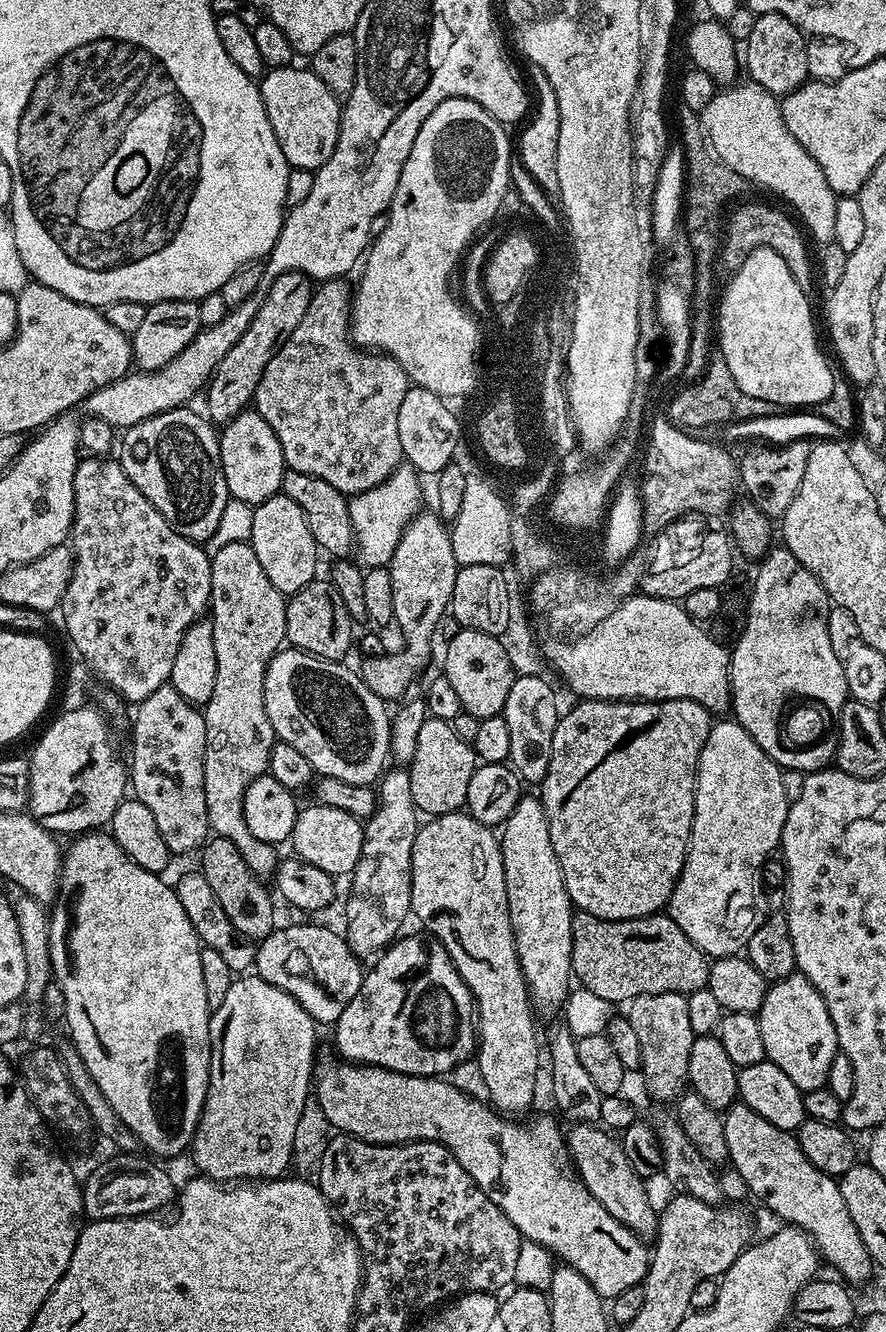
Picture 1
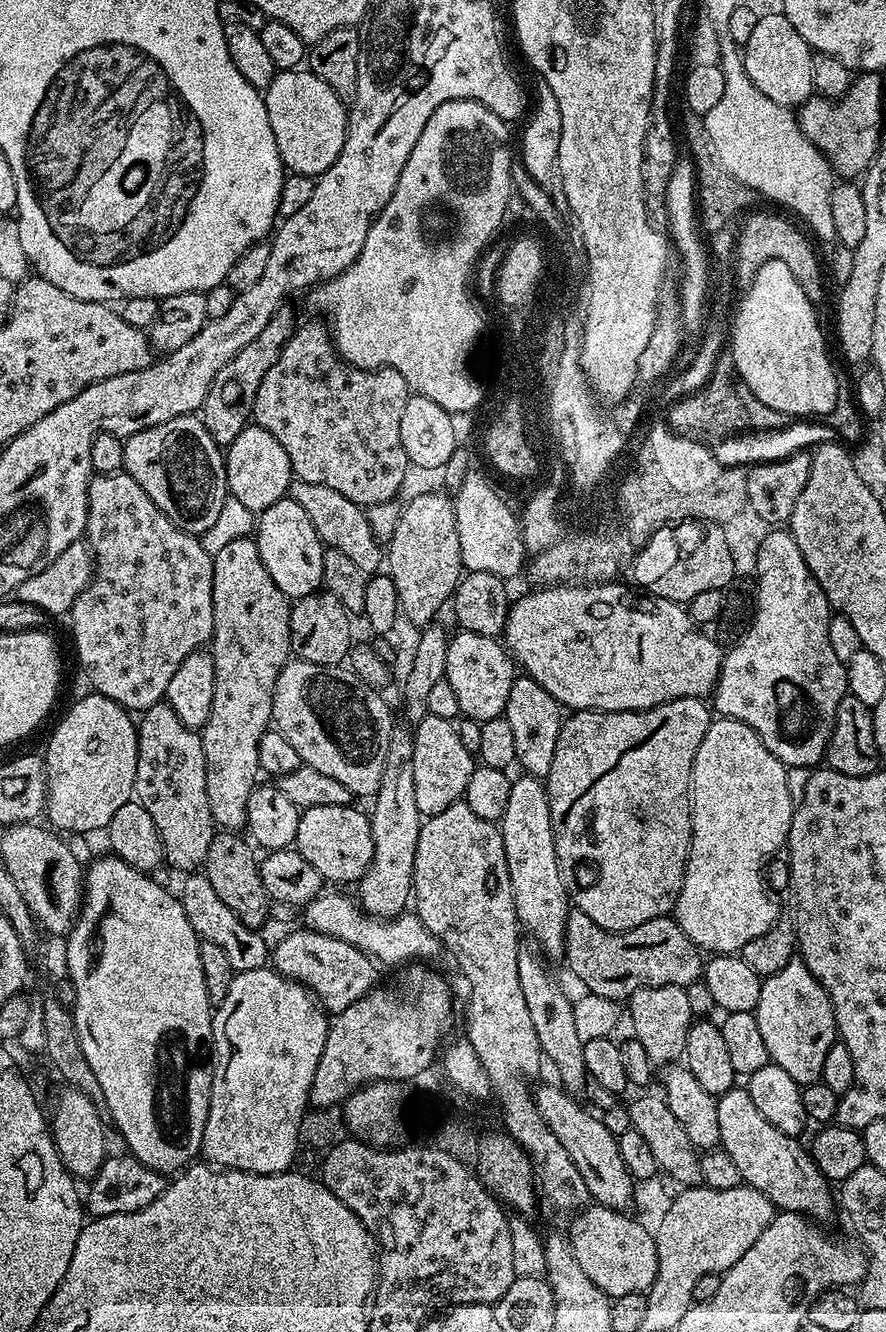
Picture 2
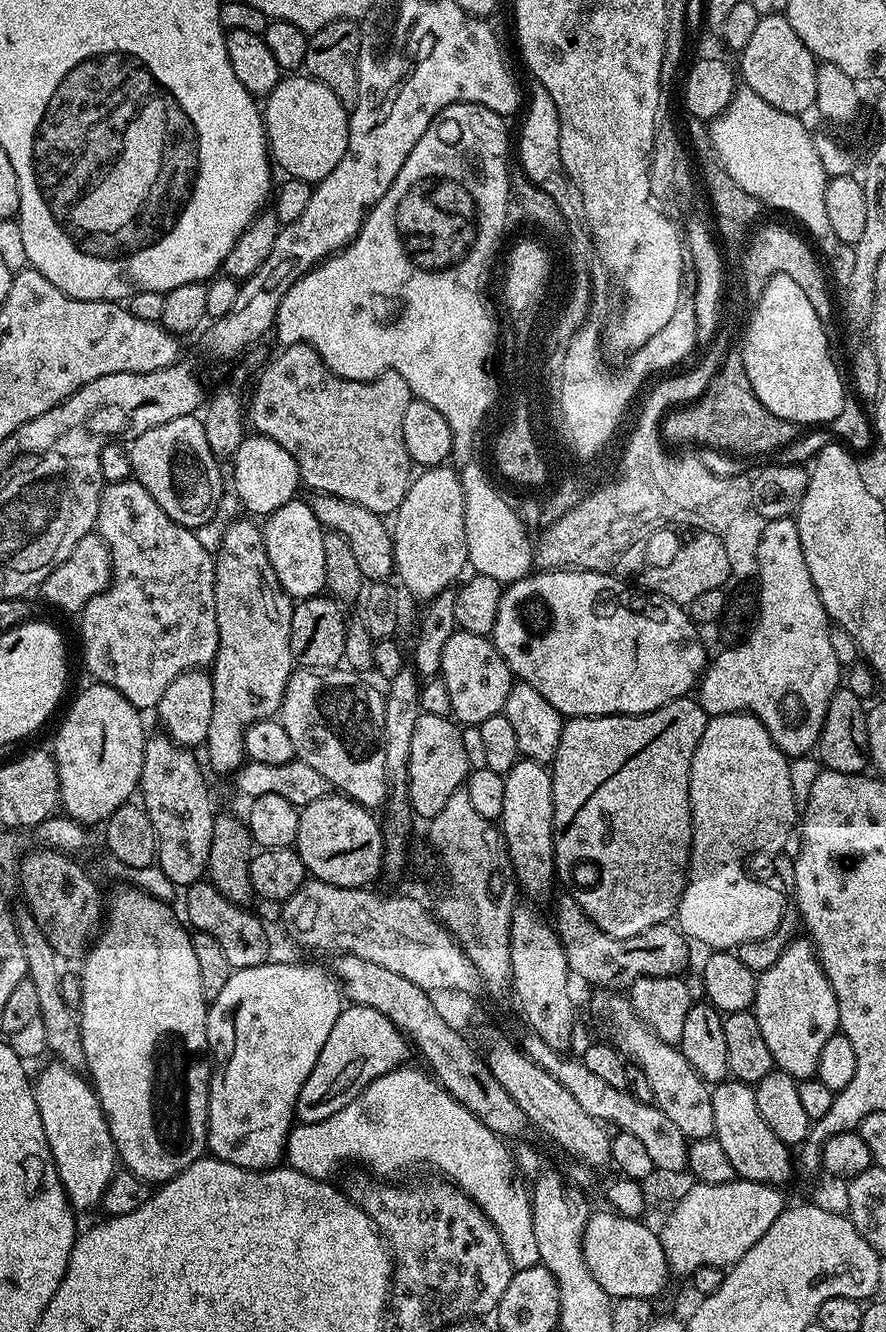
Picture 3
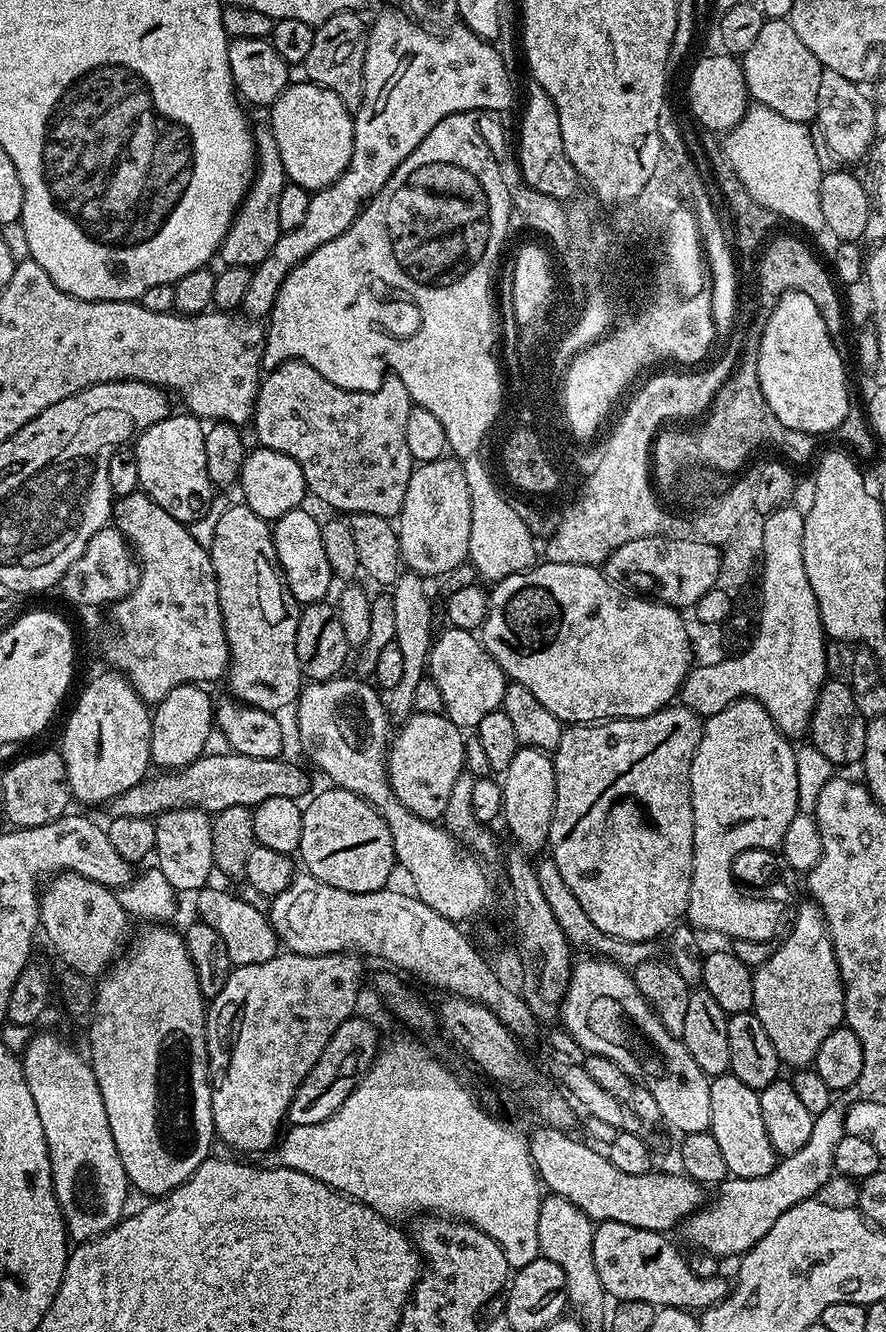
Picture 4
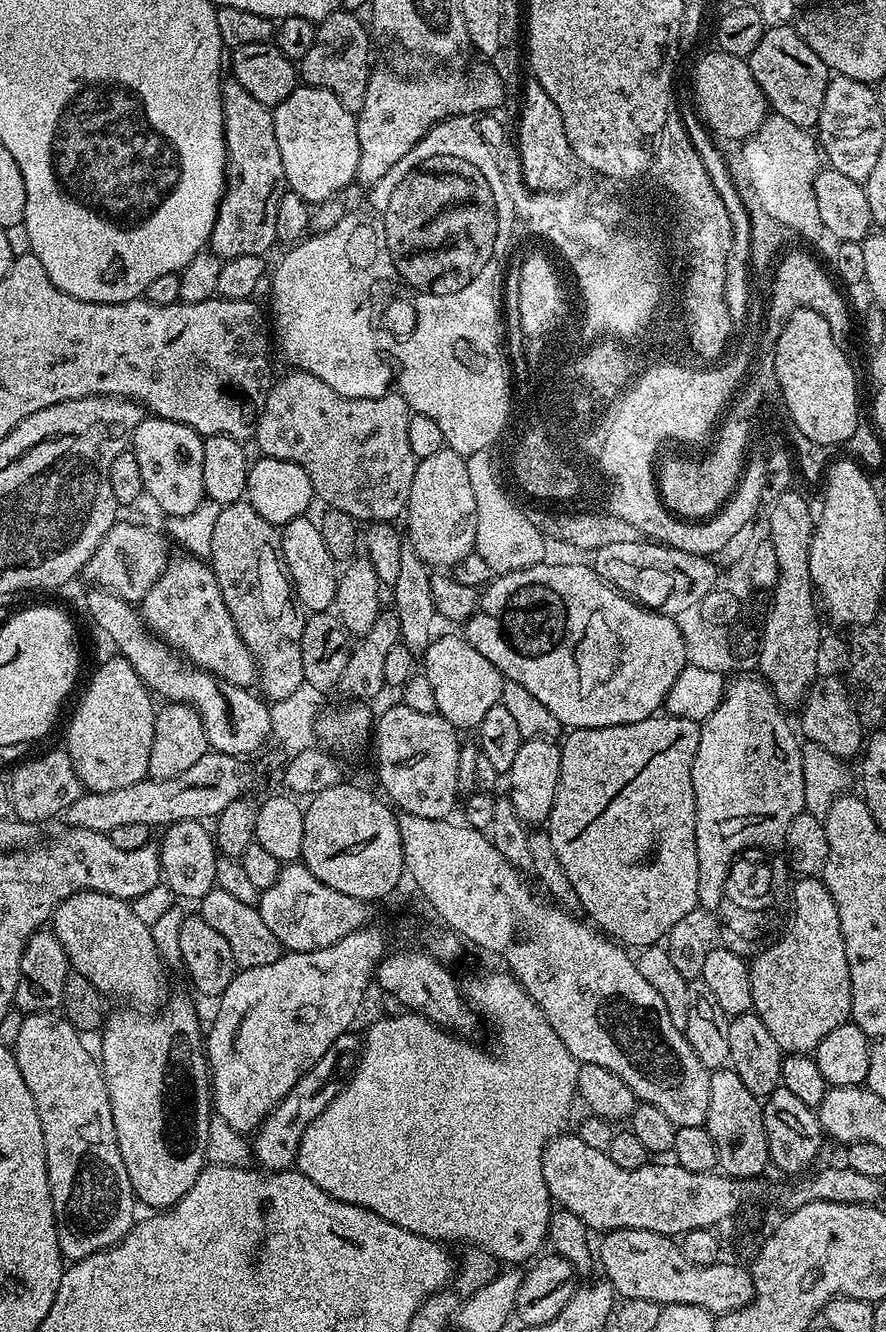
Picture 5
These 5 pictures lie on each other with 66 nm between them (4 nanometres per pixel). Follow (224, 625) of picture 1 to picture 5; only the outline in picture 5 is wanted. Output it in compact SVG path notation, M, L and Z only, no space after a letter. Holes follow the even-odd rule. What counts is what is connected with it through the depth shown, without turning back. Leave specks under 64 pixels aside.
M247 499L221 507L214 525L214 539L210 542L210 567L218 582L218 590L222 590L222 602L226 602L226 610L230 610L230 618L234 618L234 626L242 642L246 642L256 663L259 691L272 702L289 698L294 690L304 684L300 643L305 617L294 599L292 582L288 579L287 571L278 555L277 544L277 525L266 522L266 518L262 518L262 514L258 514L258 510L254 510L254 506L248 503Z

